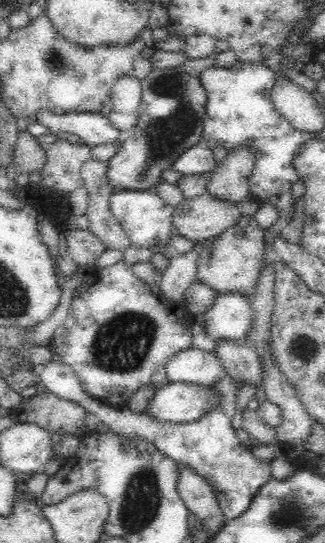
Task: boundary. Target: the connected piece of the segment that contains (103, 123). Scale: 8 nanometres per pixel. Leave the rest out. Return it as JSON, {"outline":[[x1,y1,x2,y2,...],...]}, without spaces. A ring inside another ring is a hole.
{"outline":[[46,108,35,112,36,120,48,129,48,139,65,132,77,134,90,147,107,144,113,140,122,142,124,132,113,127,108,116,96,112,64,112,55,114]]}

